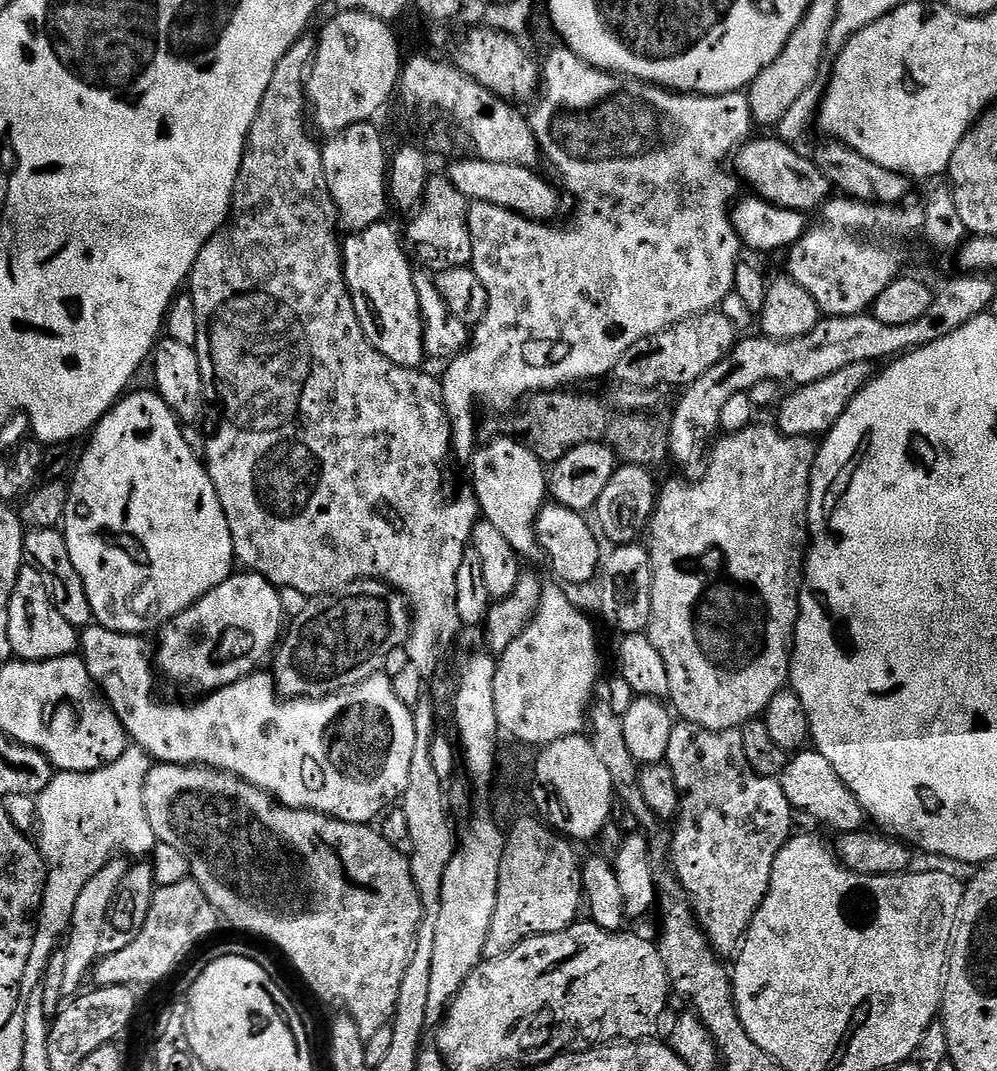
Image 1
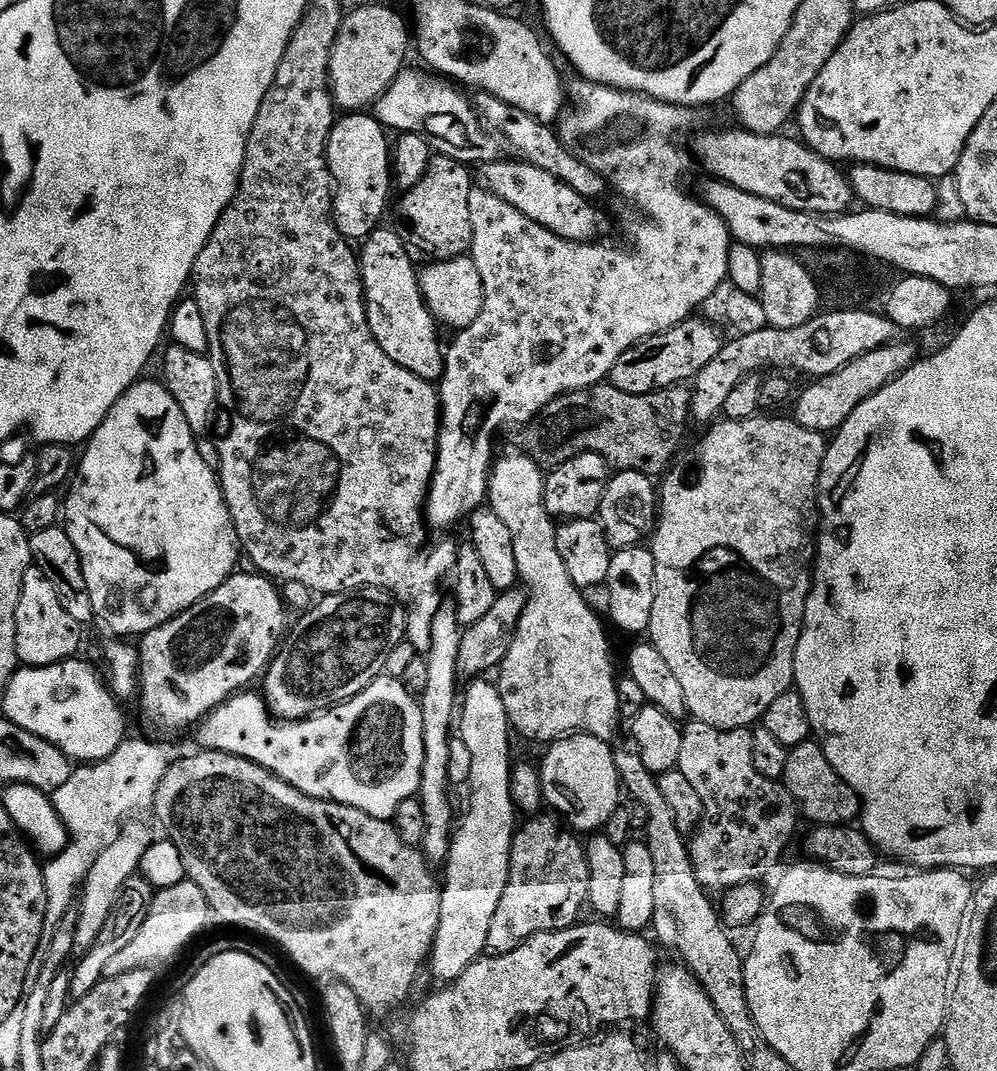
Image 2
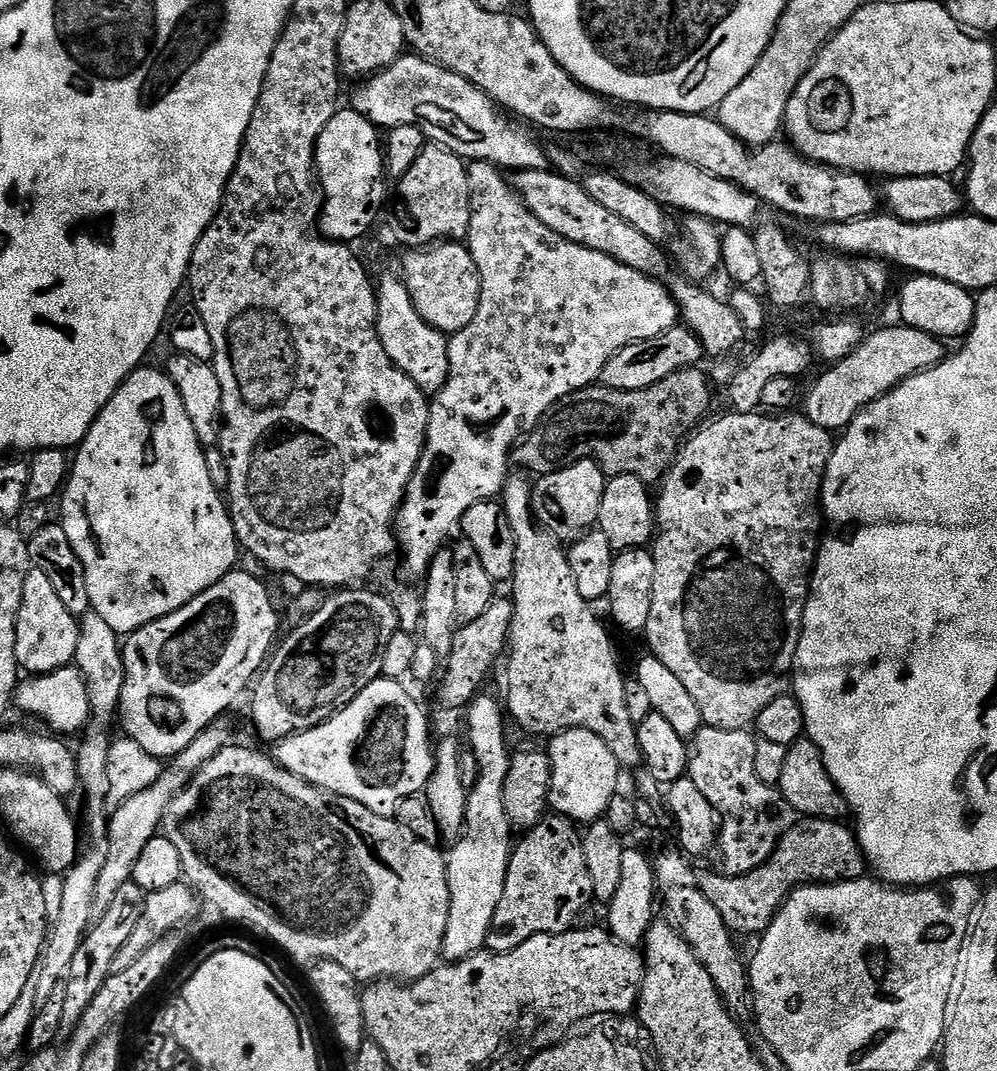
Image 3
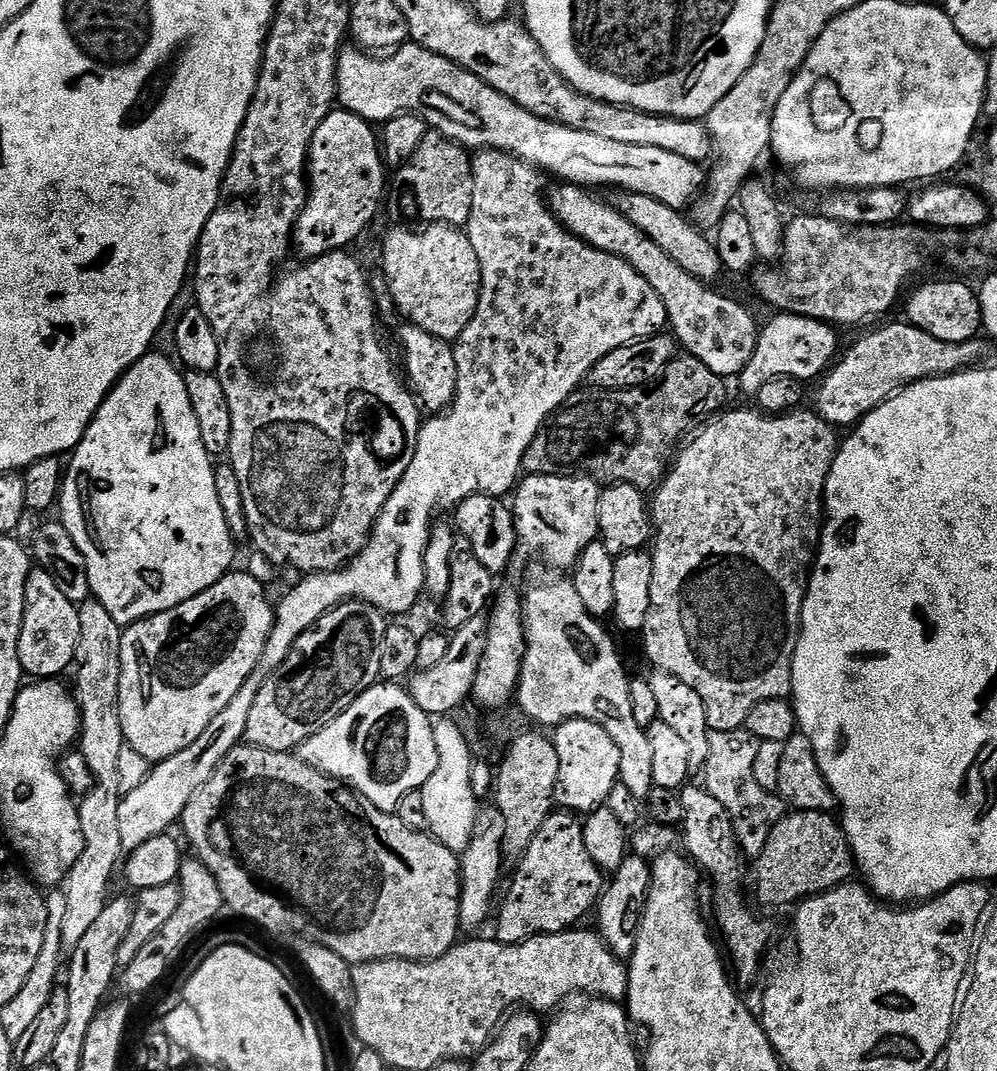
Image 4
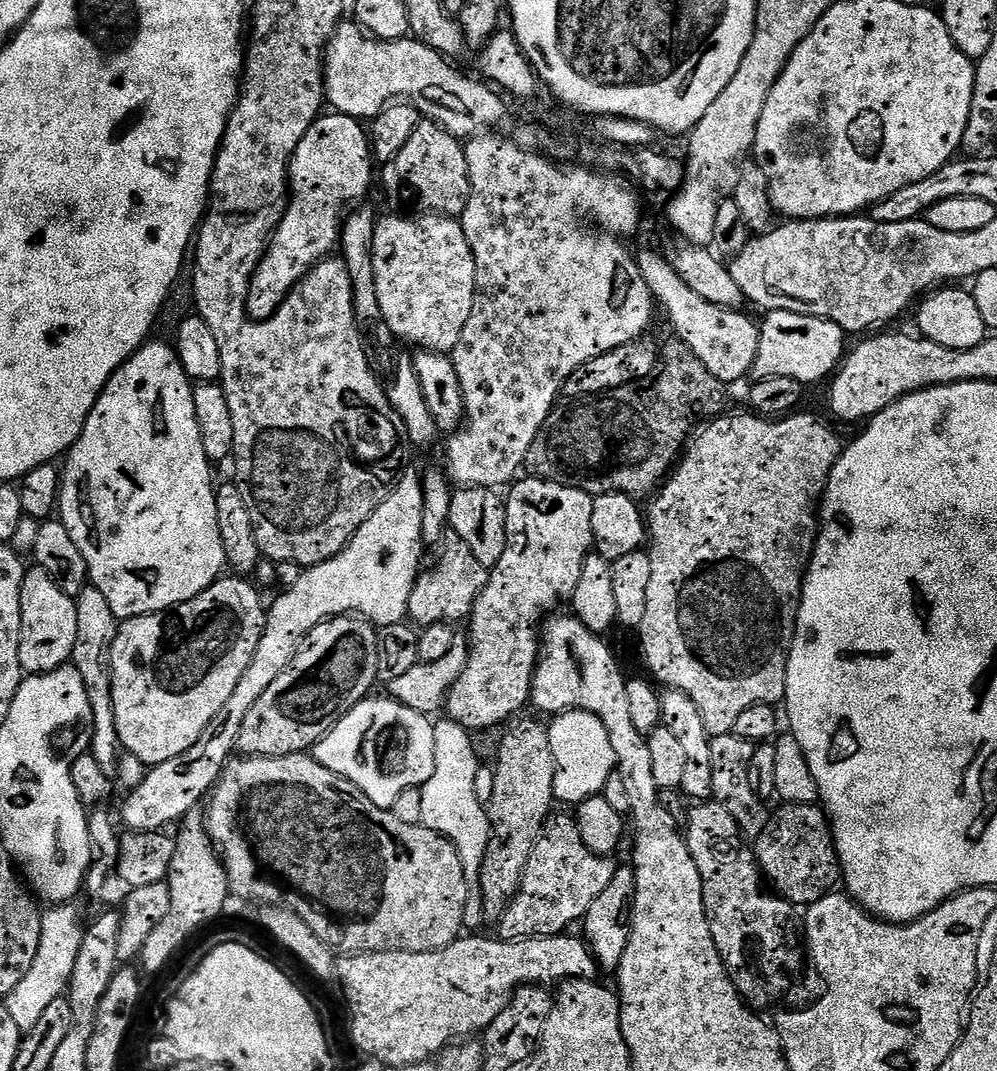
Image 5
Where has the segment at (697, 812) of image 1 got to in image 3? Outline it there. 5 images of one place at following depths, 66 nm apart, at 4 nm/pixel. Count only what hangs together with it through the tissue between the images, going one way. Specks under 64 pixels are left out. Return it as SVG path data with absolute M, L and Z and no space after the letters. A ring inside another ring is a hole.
M702 726L688 744L687 779L702 790L702 798L714 806L722 821L718 833L719 867L725 876L740 876L766 864L779 840L793 826L798 814L784 802L774 784L762 782L756 769L758 740L748 728L722 730Z

